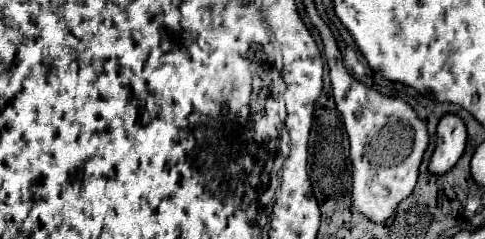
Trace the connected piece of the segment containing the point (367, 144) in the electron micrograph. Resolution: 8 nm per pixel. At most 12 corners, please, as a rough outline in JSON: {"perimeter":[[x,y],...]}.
{"perimeter":[[329,27],[331,89],[349,137],[351,211],[385,223],[415,187],[425,123],[361,85]]}

